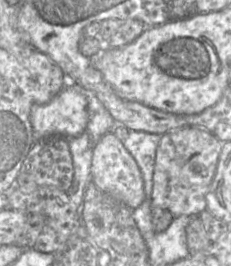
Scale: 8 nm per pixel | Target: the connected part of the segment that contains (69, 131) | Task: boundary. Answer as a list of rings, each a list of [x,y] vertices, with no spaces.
[[[74,83],[64,86],[50,102],[33,105],[30,121],[35,142],[50,136],[71,138],[82,134],[89,120],[87,92]]]

